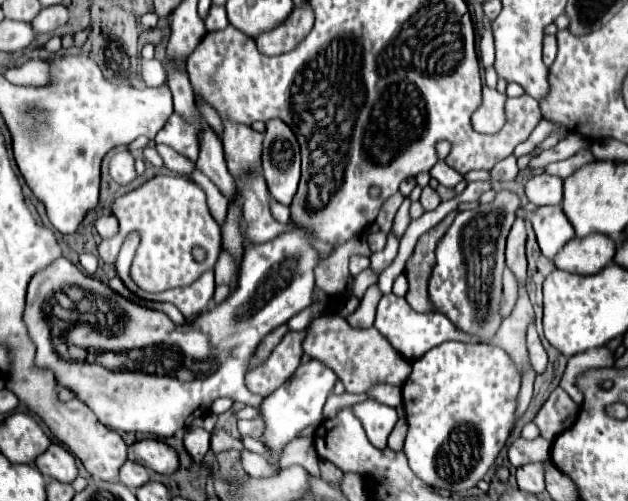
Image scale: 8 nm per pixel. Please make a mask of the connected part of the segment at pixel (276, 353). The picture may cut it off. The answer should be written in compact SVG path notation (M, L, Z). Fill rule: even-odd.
M307 328L301 332L287 332L283 340L275 346L271 356L263 360L257 368L249 368L245 376L245 384L253 394L269 396L281 384L285 384L301 364L303 356L303 340L307 336Z

